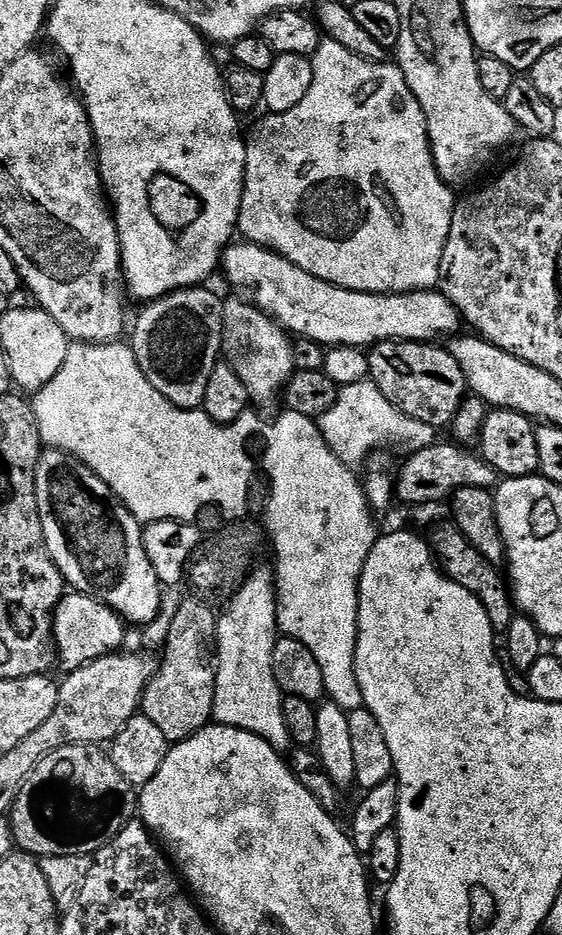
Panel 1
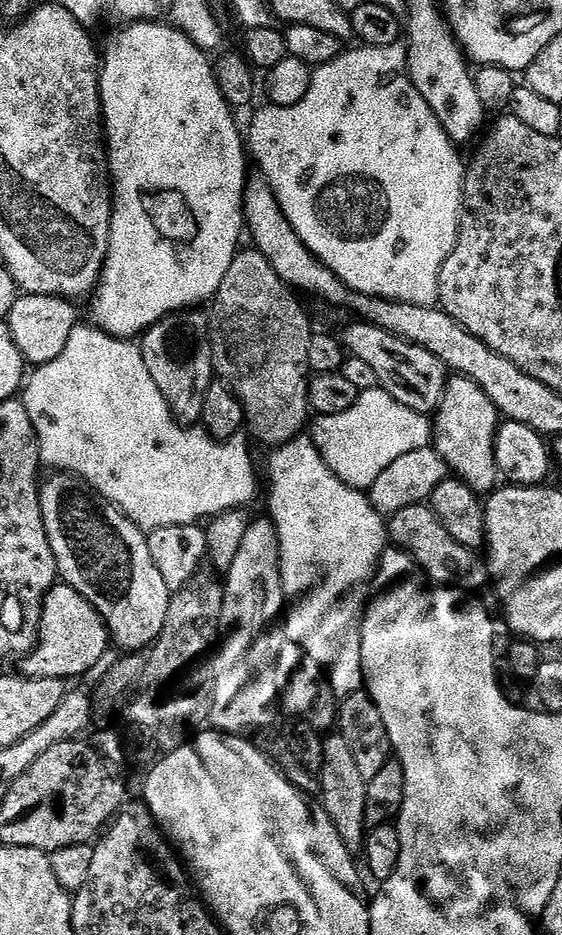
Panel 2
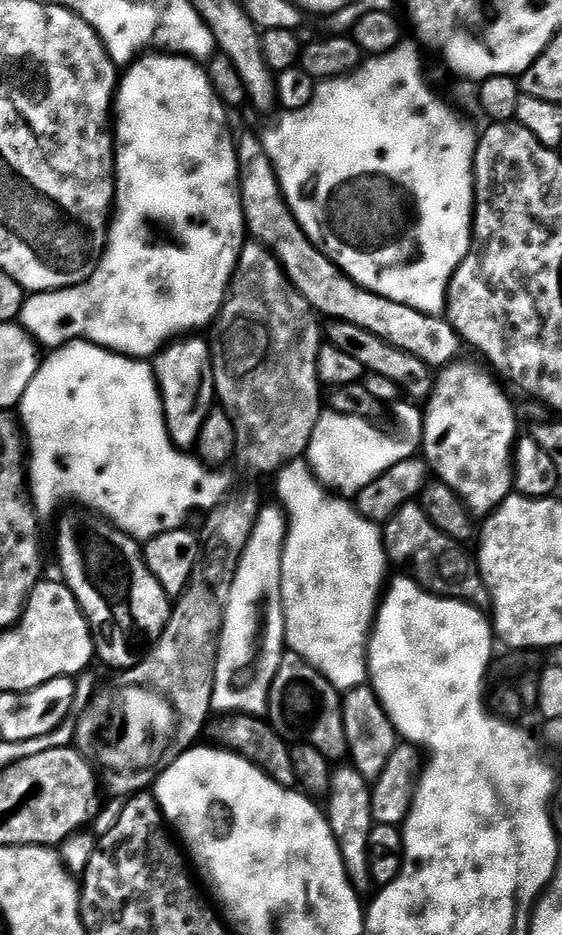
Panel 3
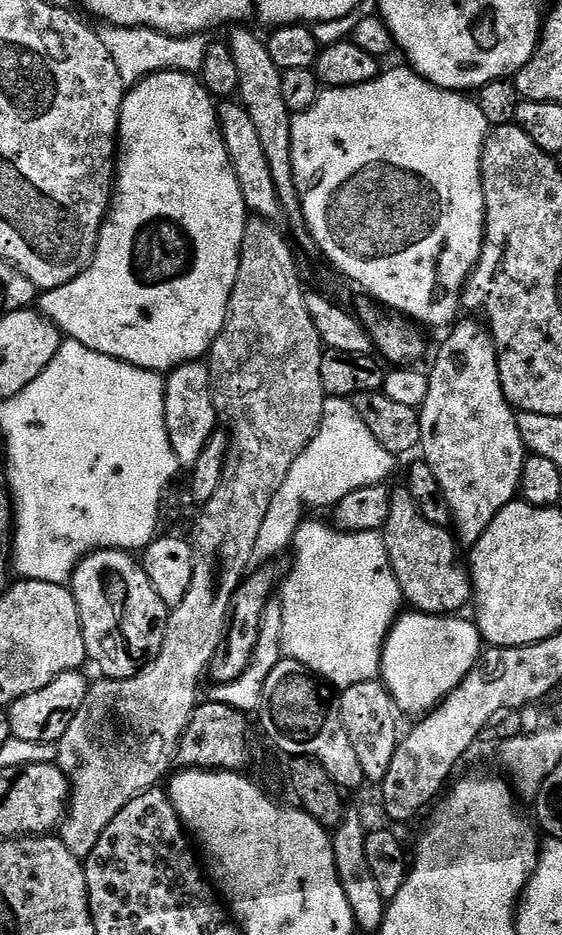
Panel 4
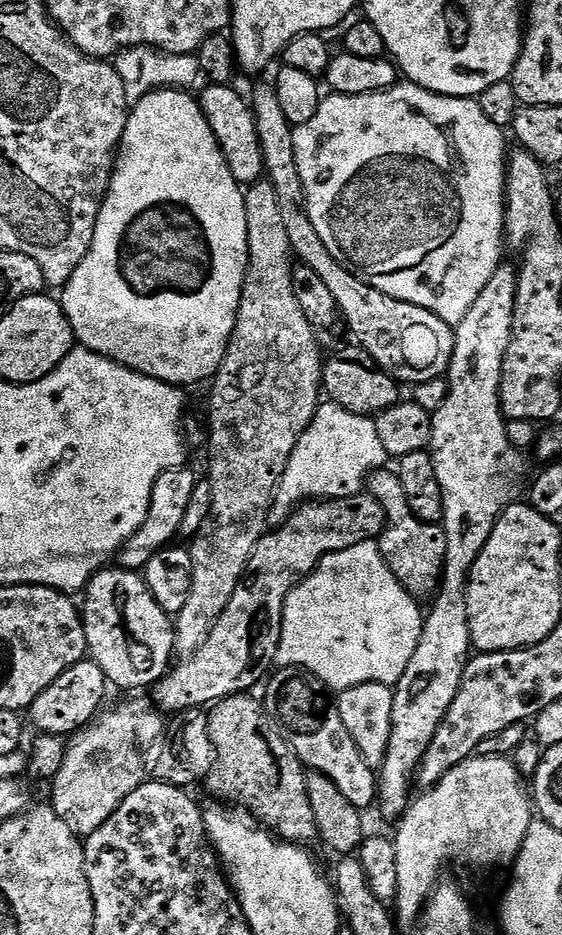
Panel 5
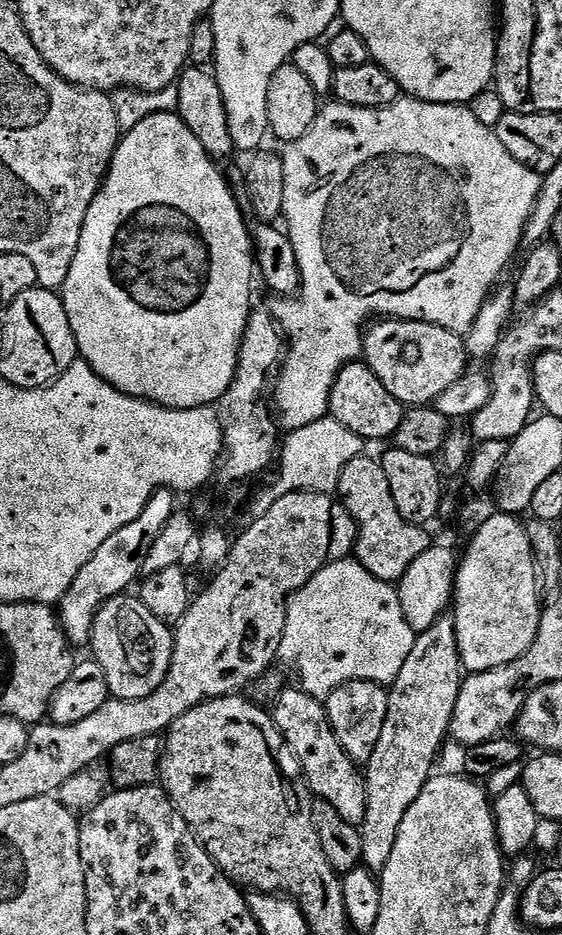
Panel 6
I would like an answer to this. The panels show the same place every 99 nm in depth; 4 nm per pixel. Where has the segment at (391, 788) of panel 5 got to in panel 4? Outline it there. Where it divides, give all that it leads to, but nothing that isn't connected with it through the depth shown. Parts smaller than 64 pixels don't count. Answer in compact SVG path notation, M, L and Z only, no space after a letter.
M468 318L472 320L461 319L454 327L454 331L450 338L441 346L433 370L429 371L429 392L420 409L420 425L422 426L423 438L421 440L422 453L424 452L424 462L428 464L434 472L434 476L438 478L439 485L442 486L446 494L446 500L451 506L453 516L453 527L457 534L457 541L465 547L471 548L481 540L481 536L485 534L490 526L490 522L494 520L498 513L500 513L505 506L511 504L513 500L519 495L521 477L524 474L524 466L528 457L528 449L520 436L518 430L519 417L514 411L512 405L505 397L505 392L502 390L501 372L498 366L496 343L492 338L491 331L481 322L474 321L477 319Z

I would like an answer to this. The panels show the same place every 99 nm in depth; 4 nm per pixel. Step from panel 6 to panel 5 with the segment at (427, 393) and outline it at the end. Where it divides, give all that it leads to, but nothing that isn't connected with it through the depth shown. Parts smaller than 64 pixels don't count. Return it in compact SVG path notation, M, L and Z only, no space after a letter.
M271 83L260 84L250 92L252 113L258 126L258 142L262 146L264 171L266 178L278 194L278 206L282 209L282 219L286 225L286 235L290 237L295 259L310 266L334 294L338 302L343 323L348 323L350 331L356 335L355 343L374 358L374 362L383 368L393 380L401 385L417 386L443 377L451 364L451 355L455 348L453 325L442 322L430 310L414 306L411 301L387 296L382 290L374 290L367 281L360 280L341 266L326 250L314 222L310 222L306 194L302 186L302 174L298 174L298 162L294 158L294 125L286 118L278 94Z

